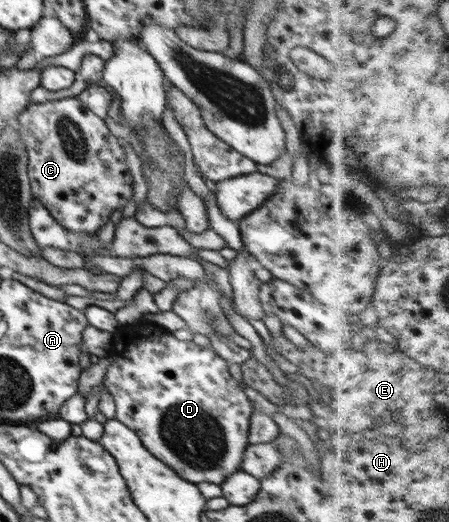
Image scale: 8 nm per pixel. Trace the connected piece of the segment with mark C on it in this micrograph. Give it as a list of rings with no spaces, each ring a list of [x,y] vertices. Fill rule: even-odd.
[[[76,97],[30,104],[16,120],[19,122],[19,138],[27,148],[27,172],[32,195],[63,228],[93,234],[111,220],[115,210],[127,206],[134,196],[134,182],[120,140],[109,131],[104,119],[91,112]]]

